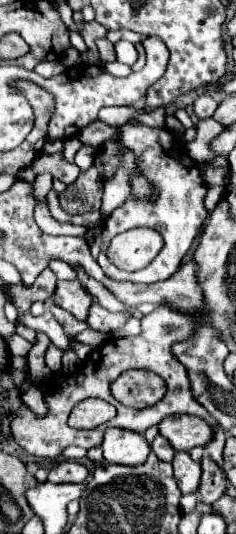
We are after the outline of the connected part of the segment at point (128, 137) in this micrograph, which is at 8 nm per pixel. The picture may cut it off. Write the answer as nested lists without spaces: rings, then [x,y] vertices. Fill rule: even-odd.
[[[125,123],[117,129],[117,133],[103,141],[103,145],[97,151],[121,151],[121,147],[129,147],[129,151],[133,151],[133,155],[137,155],[137,159],[141,159],[141,175],[145,177],[151,185],[151,193],[143,199],[139,199],[133,191],[129,195],[129,199],[125,199],[125,203],[121,207],[117,207],[117,211],[113,211],[105,221],[103,221],[103,229],[101,229],[101,253],[97,257],[97,263],[101,265],[101,269],[117,281],[133,281],[133,283],[155,283],[155,281],[163,281],[169,279],[177,269],[181,259],[185,257],[185,253],[189,251],[197,229],[203,225],[203,221],[207,219],[207,209],[205,209],[205,181],[201,177],[201,169],[199,165],[189,159],[189,155],[185,155],[185,147],[179,145],[173,137],[171,131],[167,131],[165,127],[147,127],[141,123]],[[133,227],[149,227],[155,229],[157,233],[161,233],[163,237],[163,249],[161,253],[153,259],[153,263],[149,263],[145,269],[135,271],[135,273],[125,273],[121,269],[117,269],[115,265],[109,263],[107,255],[105,255],[105,247],[109,247],[109,239],[125,229],[133,229]]]

